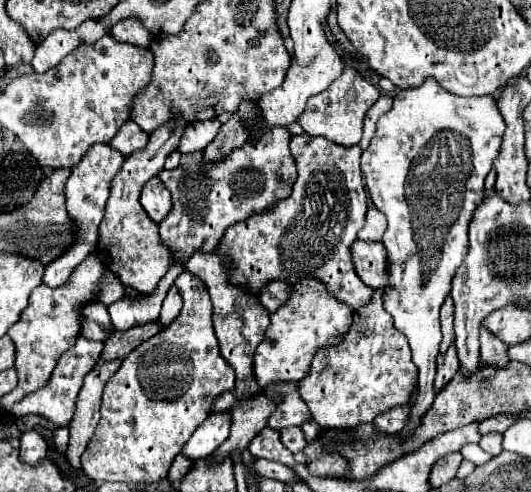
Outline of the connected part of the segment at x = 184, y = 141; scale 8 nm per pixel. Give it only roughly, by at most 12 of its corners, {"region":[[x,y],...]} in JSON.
{"region":[[218,119],[190,123],[180,153],[202,151],[220,133]]}

